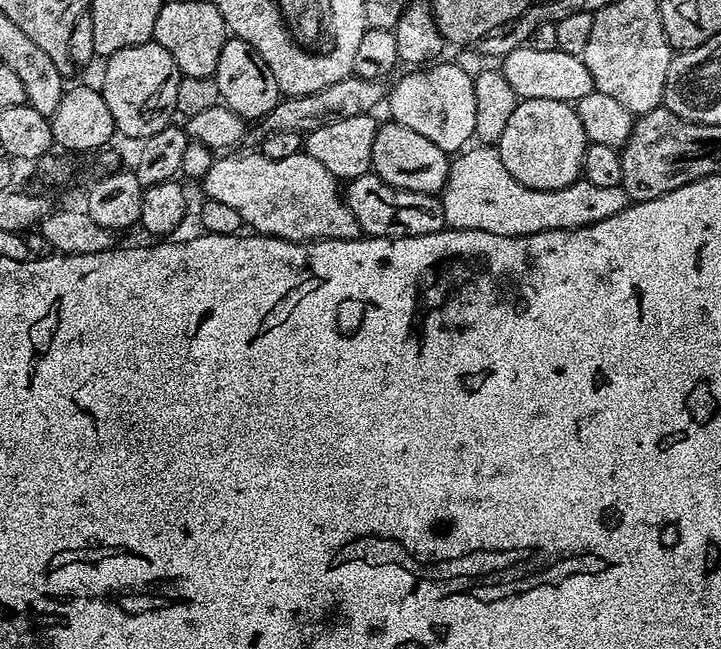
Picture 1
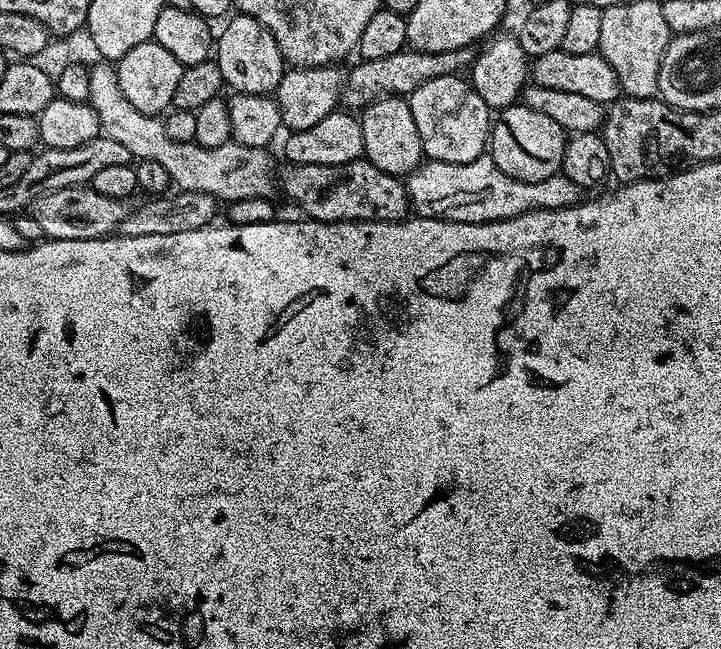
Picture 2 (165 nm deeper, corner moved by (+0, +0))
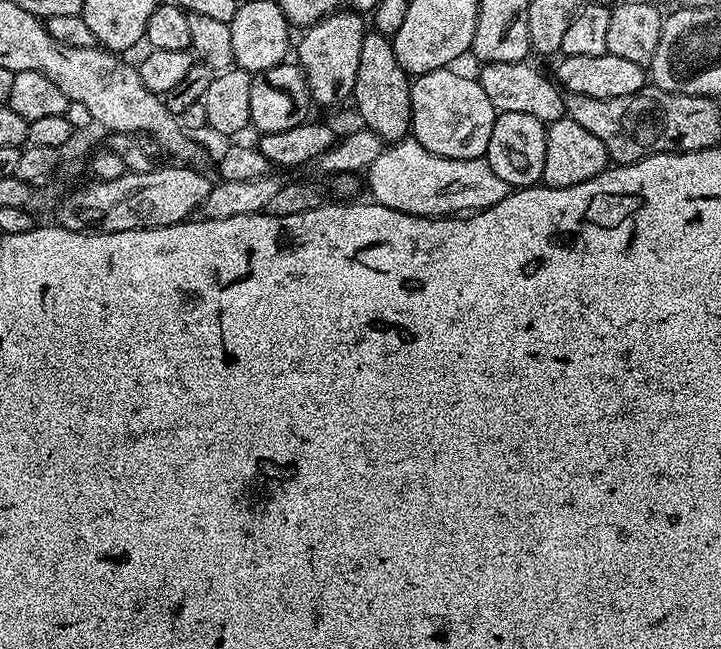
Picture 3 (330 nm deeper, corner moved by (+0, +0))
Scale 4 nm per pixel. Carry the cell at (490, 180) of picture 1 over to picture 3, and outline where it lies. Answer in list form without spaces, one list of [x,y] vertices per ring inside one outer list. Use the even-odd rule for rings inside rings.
[[[414,138],[397,140],[391,146],[381,147],[378,158],[366,170],[366,188],[372,191],[371,199],[375,203],[386,206],[390,210],[405,212],[411,216],[431,216],[433,218],[448,218],[453,214],[472,214],[482,208],[489,208],[502,198],[506,198],[510,186],[494,174],[487,159],[479,160],[455,160],[454,158],[442,158],[438,154],[430,154],[426,146],[422,146]]]

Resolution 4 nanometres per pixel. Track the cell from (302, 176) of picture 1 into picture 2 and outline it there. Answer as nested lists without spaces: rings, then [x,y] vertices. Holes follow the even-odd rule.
[[[96,62],[88,68],[90,74],[90,103],[98,114],[100,131],[126,146],[137,161],[150,159],[167,171],[171,183],[182,192],[210,194],[217,201],[231,202],[242,198],[273,195],[274,168],[272,160],[263,148],[247,148],[235,142],[222,146],[202,146],[195,142],[179,144],[166,134],[166,126],[160,116],[147,116],[142,110],[134,110],[126,94],[118,86],[115,67],[108,62]]]

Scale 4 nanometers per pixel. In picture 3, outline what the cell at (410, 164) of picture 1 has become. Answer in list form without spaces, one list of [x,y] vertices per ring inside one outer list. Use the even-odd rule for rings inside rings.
[[[375,30],[365,31],[362,38],[362,58],[358,58],[358,78],[354,82],[351,99],[356,100],[356,112],[367,131],[372,132],[381,142],[395,142],[405,139],[412,131],[412,89],[408,73],[398,66],[394,58],[394,46],[391,39]]]

